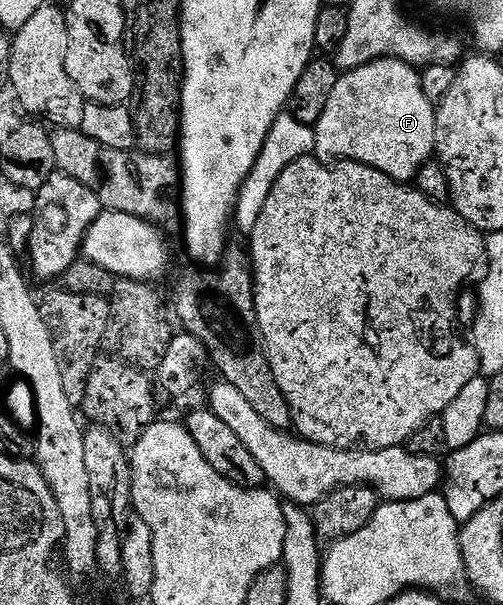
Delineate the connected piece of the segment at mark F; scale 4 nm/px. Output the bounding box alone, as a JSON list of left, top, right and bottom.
[314,60,437,186]

